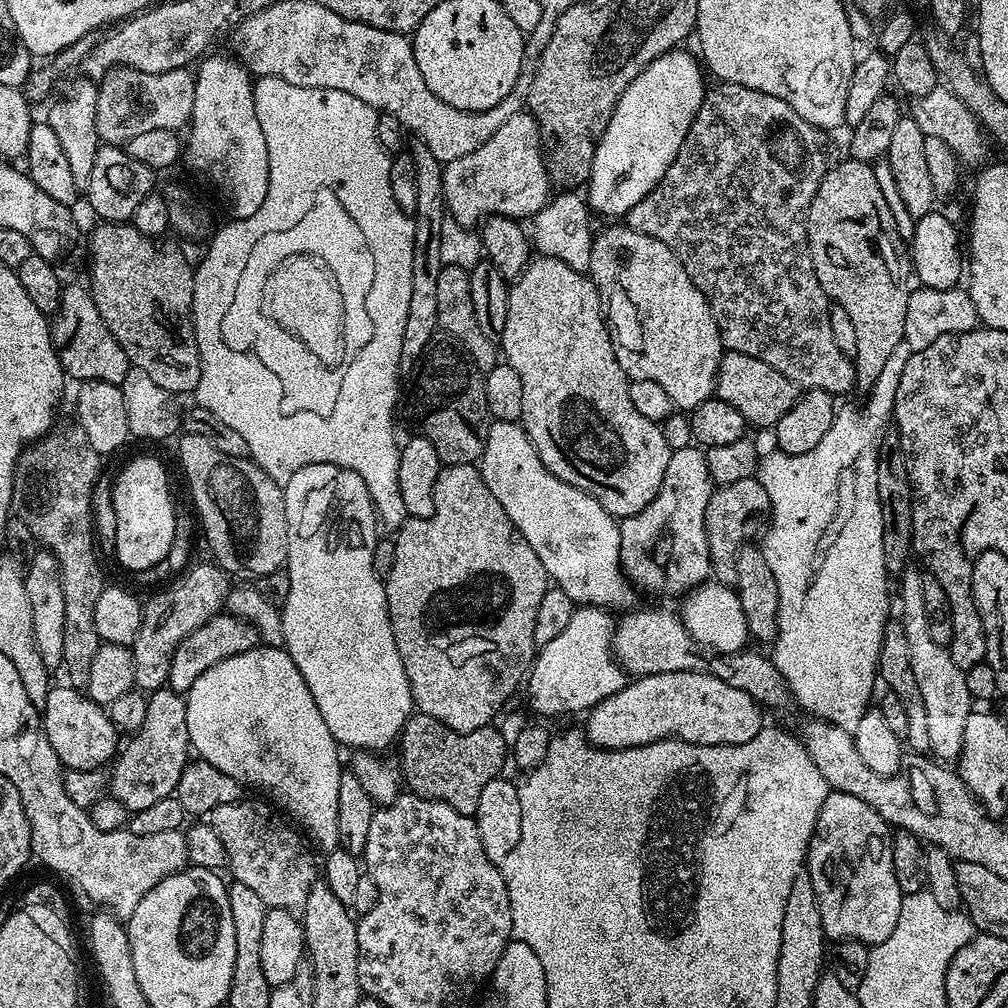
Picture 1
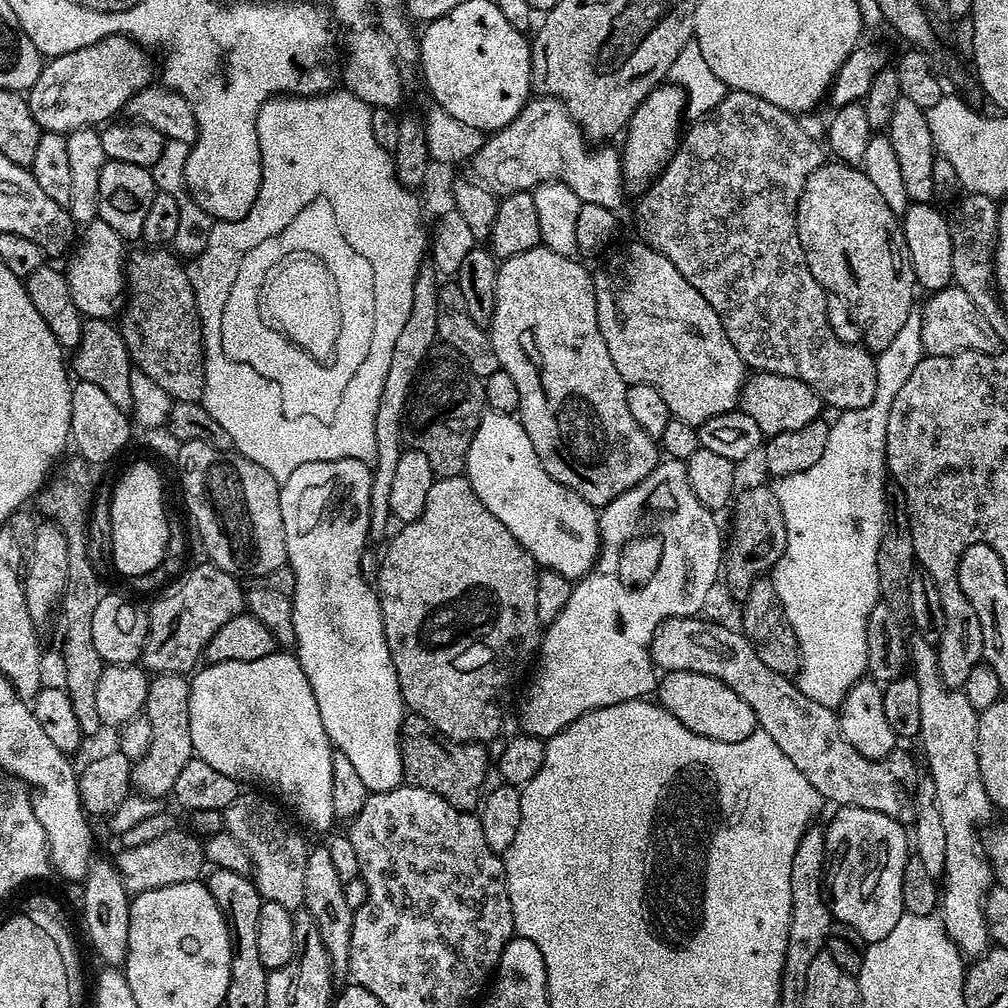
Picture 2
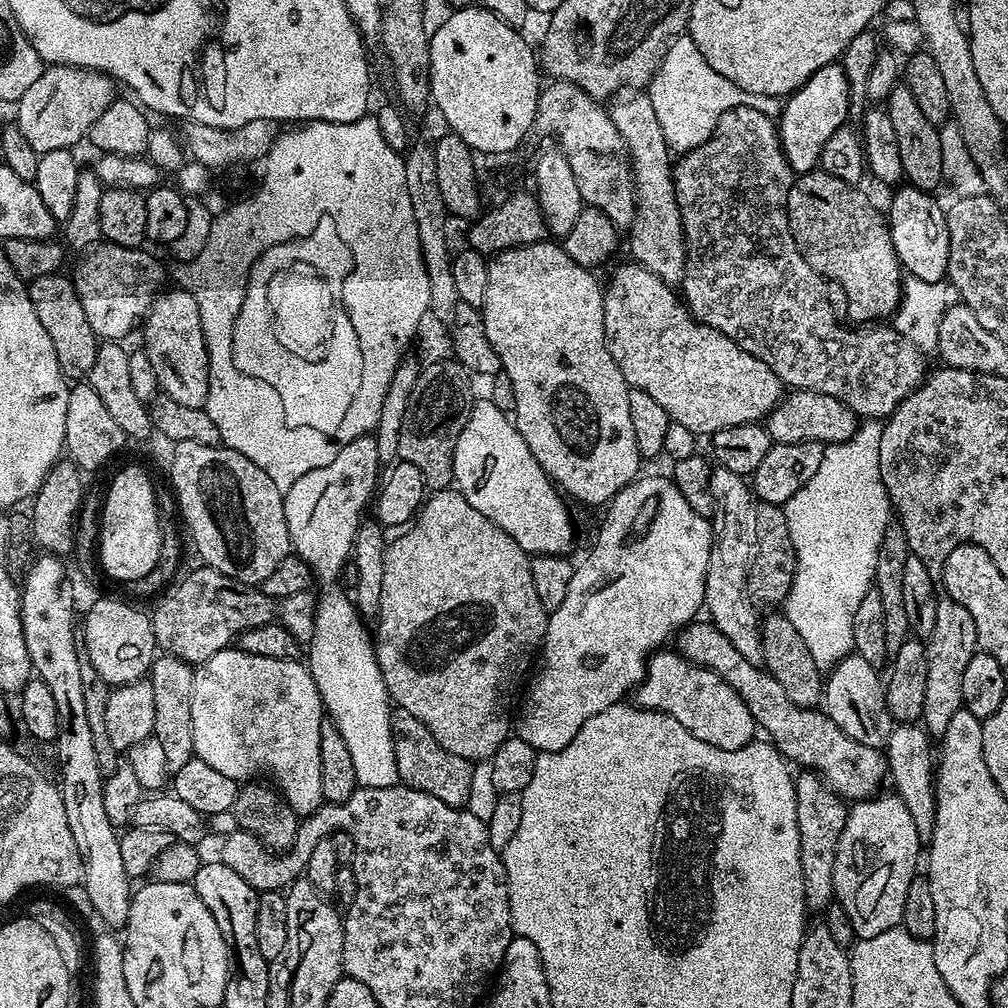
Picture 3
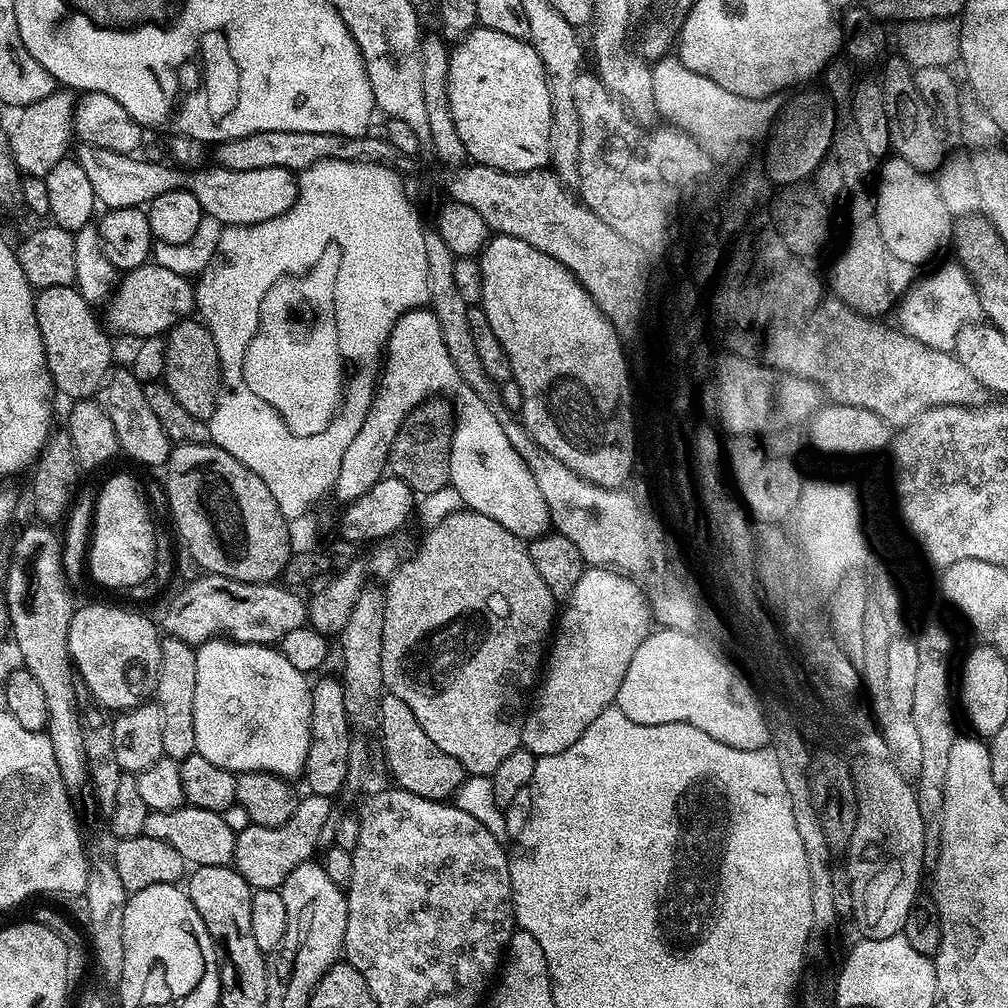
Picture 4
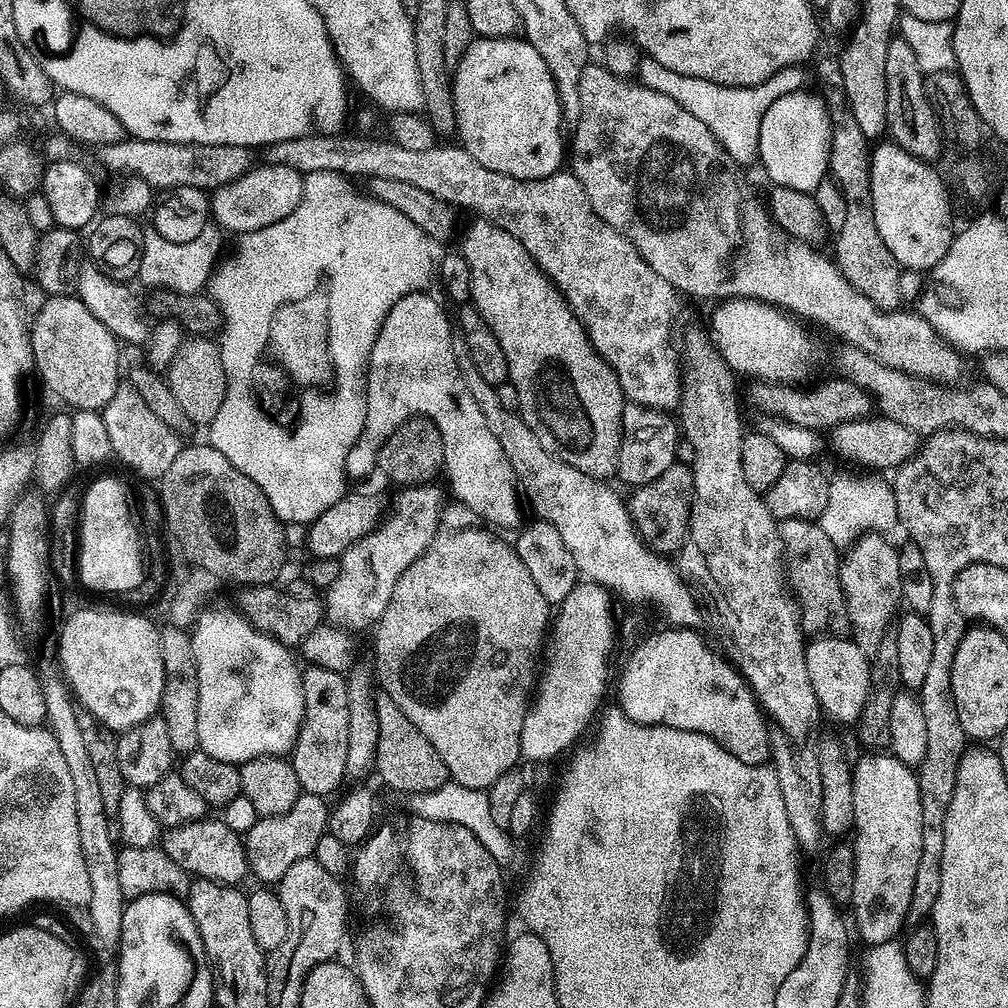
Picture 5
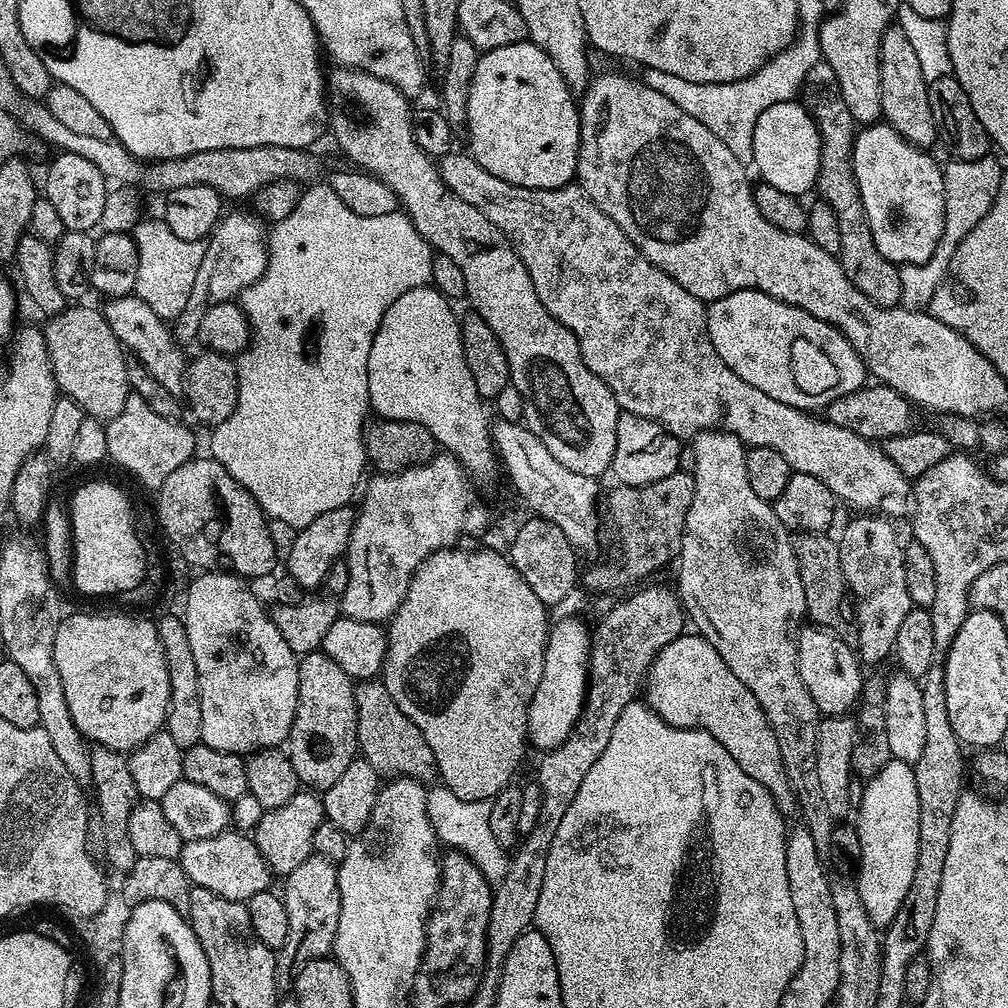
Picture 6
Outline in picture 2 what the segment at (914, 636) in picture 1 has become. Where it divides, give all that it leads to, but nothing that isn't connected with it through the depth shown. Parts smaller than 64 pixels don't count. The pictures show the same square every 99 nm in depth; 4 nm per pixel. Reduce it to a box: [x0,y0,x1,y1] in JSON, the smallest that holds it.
[910,638,994,958]

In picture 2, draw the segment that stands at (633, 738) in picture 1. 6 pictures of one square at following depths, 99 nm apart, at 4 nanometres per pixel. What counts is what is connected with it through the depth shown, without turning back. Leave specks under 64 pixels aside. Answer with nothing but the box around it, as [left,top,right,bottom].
[658,672,757,742]

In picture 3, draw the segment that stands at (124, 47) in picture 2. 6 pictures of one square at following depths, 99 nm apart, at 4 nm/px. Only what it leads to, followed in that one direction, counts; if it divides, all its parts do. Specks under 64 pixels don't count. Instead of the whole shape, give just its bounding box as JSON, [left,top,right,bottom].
[15,64,117,153]

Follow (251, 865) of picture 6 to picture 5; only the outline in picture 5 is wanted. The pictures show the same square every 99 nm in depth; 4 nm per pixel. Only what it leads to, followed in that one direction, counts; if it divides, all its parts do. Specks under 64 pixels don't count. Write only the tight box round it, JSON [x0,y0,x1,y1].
[162,818,249,886]

